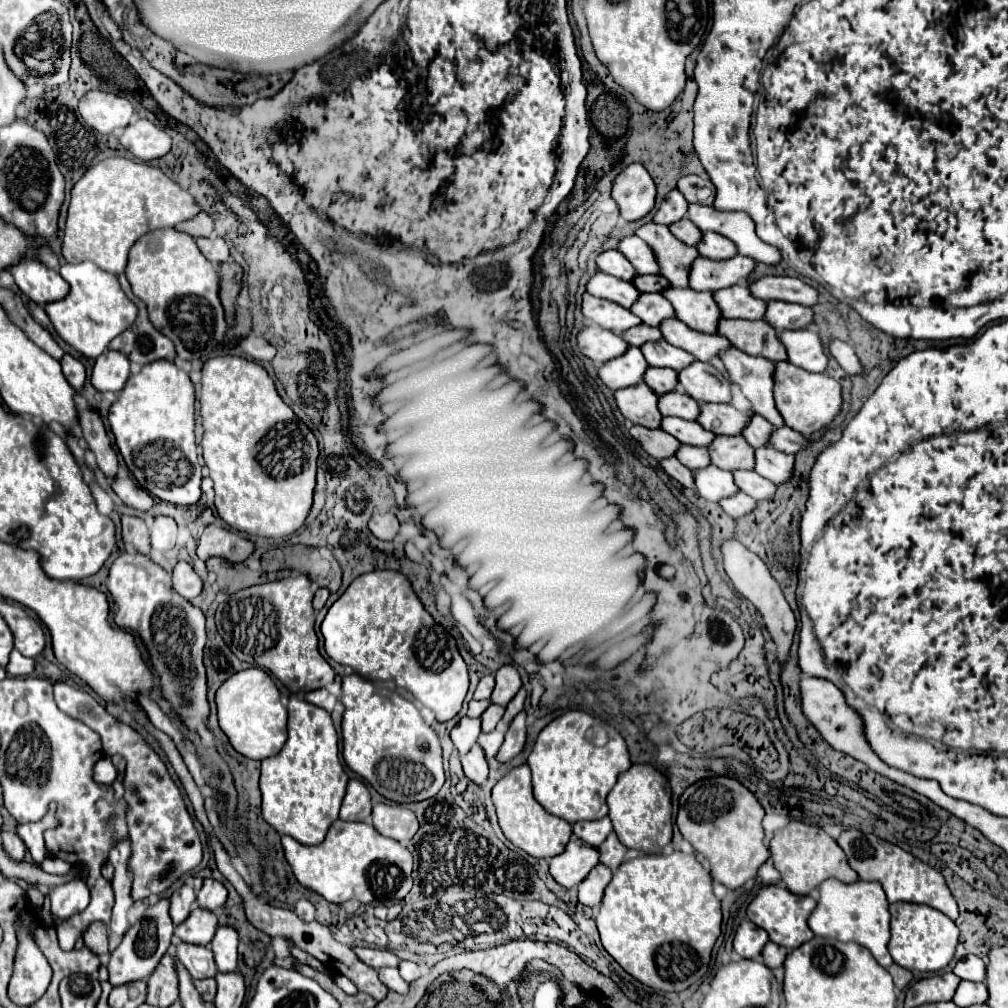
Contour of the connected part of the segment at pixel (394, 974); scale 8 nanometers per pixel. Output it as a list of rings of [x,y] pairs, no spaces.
[[[379,969],[379,979],[383,979],[383,983],[389,989],[393,989],[401,995],[407,993],[407,989],[409,989],[409,983],[399,975],[399,969]]]

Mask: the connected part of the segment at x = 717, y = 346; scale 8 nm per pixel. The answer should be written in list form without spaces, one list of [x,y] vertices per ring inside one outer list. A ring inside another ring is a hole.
[[[667,319],[667,323],[661,323],[659,329],[663,329],[663,337],[667,343],[695,355],[695,359],[699,359],[699,361],[711,361],[719,353],[733,347],[723,335],[719,335],[719,333],[703,335],[699,331],[691,331],[679,319]]]

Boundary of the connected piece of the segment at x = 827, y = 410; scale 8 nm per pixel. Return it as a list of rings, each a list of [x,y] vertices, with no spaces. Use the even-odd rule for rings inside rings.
[[[781,361],[775,365],[775,403],[787,427],[803,435],[813,435],[815,431],[831,425],[831,421],[839,415],[843,405],[841,383],[827,377],[825,373],[807,373],[793,363]]]

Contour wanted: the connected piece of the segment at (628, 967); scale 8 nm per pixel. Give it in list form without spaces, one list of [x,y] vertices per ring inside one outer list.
[[[681,851],[671,855],[639,855],[625,861],[613,875],[595,921],[605,951],[631,977],[657,991],[683,991],[707,971],[711,949],[721,933],[721,903],[713,895],[709,871],[703,869],[695,855]]]

